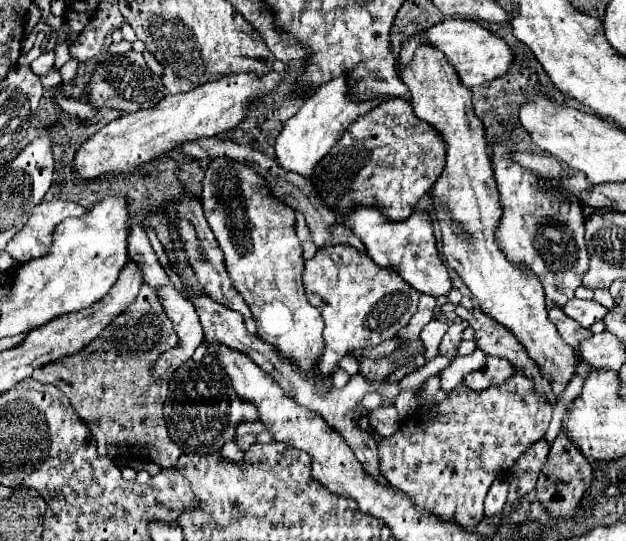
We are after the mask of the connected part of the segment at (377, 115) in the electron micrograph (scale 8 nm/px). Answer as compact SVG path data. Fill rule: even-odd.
M390 98L384 100L380 106L376 106L374 110L366 112L364 116L358 116L348 126L348 130L332 148L332 152L328 152L328 156L324 156L324 160L318 164L310 180L314 184L318 200L330 210L352 212L358 206L372 206L382 210L382 214L388 220L400 222L414 212L416 202L432 188L442 168L444 168L444 140L440 140L436 130L432 130L428 124L416 118L408 100Z

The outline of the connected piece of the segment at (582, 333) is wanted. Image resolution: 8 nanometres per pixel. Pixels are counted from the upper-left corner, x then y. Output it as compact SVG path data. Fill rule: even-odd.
M554 306L554 308L548 312L548 320L556 326L556 330L558 330L560 338L562 338L566 344L570 344L572 348L576 348L576 346L578 346L578 342L580 342L582 338L592 336L592 332L590 332L590 330L580 328L580 324L578 324L578 322L574 322L574 320L572 320L572 318L568 318L568 316L564 316L562 308L558 308L558 306Z

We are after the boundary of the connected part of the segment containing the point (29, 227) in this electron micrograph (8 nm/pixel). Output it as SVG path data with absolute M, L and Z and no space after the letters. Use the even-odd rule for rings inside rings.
M44 200L34 208L24 228L6 244L6 252L20 262L28 258L44 256L50 250L54 226L68 216L82 216L82 214L84 214L84 208L74 202Z

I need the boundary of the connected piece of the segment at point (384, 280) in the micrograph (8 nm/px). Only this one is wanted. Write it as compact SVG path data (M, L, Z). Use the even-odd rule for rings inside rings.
M348 244L324 246L306 260L304 286L310 304L318 306L324 318L324 352L316 360L316 370L322 376L332 376L344 356L396 338L414 316L420 296L394 270L380 268L368 254L360 254Z

